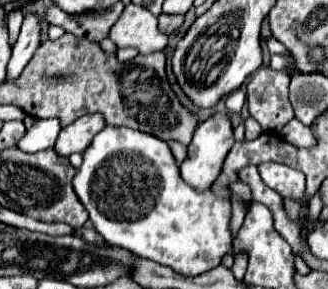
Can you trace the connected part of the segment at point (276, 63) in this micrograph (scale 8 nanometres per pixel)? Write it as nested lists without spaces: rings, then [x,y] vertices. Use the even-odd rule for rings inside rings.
[[[290,51],[272,55],[269,65],[276,71],[286,71],[290,75],[300,75],[300,69],[296,69],[296,61],[294,61],[294,55]]]

